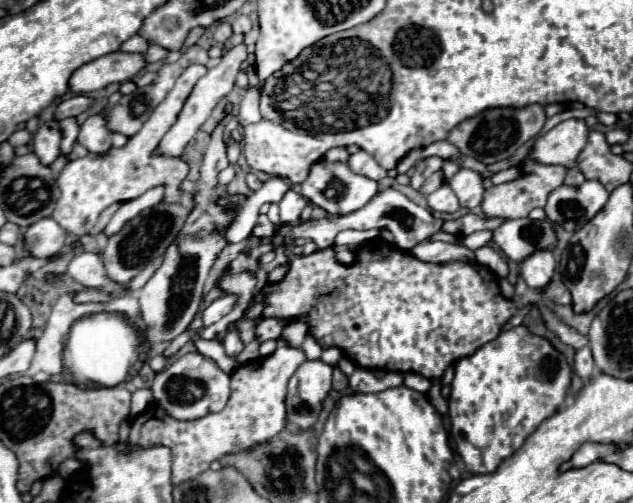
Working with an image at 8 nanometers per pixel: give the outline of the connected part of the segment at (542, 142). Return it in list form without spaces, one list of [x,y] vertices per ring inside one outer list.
[[[571,118],[571,120],[559,122],[555,128],[551,128],[547,134],[543,134],[537,140],[537,146],[533,146],[529,156],[541,164],[567,166],[569,168],[567,184],[581,186],[581,182],[585,182],[585,178],[577,170],[577,154],[587,144],[587,136],[589,136],[589,128],[587,128],[585,120]]]

